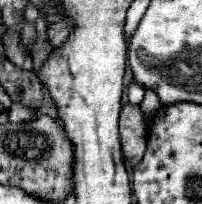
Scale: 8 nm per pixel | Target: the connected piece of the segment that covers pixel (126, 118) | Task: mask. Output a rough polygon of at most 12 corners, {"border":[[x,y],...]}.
{"border":[[125,103],[119,139],[125,163],[145,155],[145,121],[139,105]]}

